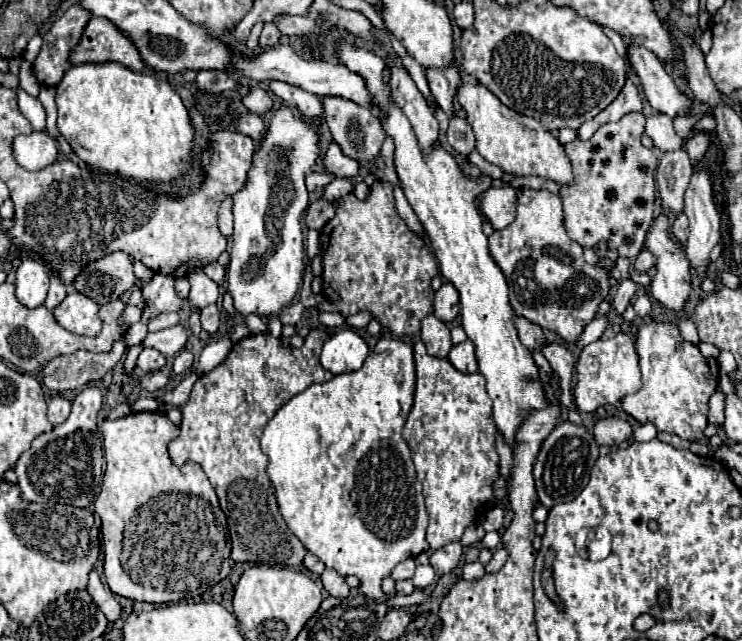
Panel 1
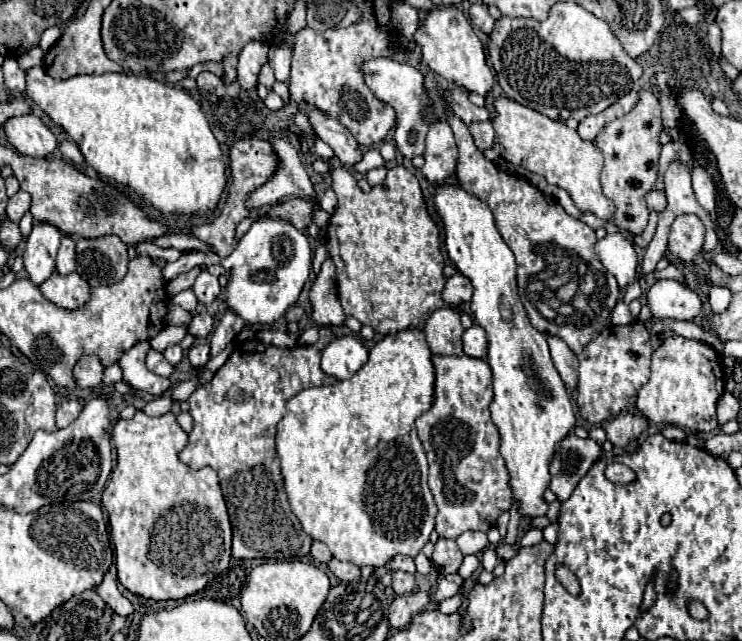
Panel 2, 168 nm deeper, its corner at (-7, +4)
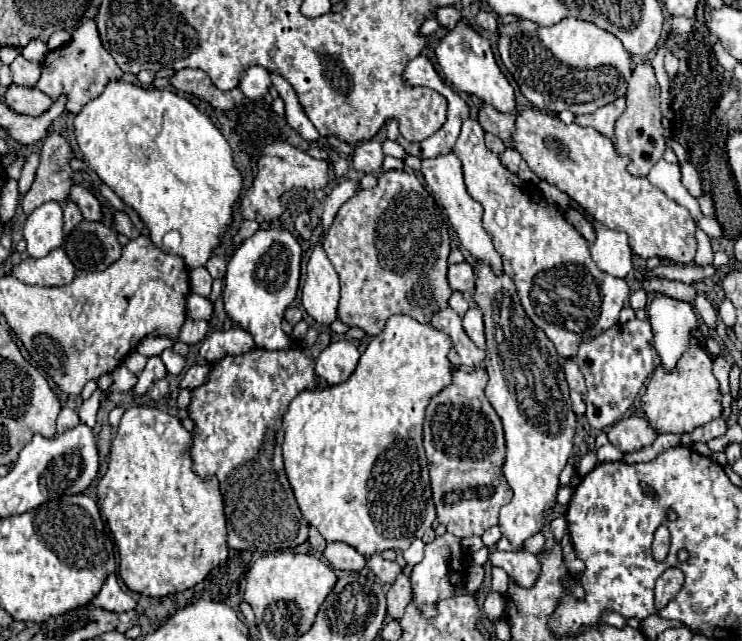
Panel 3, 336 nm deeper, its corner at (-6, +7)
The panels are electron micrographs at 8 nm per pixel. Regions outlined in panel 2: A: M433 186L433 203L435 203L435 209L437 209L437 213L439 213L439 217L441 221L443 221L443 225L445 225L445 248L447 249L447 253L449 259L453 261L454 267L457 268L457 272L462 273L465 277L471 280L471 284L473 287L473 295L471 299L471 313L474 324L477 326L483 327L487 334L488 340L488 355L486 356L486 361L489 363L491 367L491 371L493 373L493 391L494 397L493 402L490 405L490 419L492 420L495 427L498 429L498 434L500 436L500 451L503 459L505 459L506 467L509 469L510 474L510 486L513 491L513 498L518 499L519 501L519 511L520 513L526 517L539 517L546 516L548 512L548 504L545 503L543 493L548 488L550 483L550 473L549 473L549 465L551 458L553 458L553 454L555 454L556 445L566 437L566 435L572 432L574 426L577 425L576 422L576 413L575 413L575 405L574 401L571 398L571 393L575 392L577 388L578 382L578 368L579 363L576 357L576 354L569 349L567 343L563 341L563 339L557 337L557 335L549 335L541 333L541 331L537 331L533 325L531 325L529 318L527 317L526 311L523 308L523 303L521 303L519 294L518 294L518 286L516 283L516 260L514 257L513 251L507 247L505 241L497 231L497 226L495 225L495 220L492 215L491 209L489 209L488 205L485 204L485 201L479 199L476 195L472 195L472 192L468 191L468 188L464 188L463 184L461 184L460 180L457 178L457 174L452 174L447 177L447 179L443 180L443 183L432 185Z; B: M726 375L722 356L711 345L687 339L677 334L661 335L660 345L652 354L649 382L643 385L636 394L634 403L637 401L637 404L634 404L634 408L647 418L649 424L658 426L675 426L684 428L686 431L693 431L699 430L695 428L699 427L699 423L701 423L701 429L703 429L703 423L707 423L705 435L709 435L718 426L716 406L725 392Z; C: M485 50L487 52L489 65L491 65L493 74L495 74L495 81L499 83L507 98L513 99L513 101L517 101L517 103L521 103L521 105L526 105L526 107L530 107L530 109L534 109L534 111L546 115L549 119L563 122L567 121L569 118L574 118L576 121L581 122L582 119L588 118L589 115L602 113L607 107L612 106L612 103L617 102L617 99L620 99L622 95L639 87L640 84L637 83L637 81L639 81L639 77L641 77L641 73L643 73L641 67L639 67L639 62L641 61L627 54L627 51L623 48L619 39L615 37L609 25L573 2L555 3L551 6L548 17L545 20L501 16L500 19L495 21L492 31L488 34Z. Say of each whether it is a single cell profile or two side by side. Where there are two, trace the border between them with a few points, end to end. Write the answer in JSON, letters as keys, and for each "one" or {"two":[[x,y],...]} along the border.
{"A":{"two":[[546,336],[546,343],[554,368],[565,388],[570,393]]},"B":"one","C":"one"}

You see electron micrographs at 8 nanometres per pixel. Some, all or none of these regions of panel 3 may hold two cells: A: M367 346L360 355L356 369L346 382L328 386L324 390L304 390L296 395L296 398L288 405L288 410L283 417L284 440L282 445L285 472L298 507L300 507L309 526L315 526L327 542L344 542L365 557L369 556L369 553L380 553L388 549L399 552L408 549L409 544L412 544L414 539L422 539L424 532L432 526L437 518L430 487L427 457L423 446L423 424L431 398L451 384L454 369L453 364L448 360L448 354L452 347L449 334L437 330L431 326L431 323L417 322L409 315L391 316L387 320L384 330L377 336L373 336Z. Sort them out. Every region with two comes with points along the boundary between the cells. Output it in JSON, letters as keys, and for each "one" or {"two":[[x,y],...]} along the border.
{"A":"one"}

